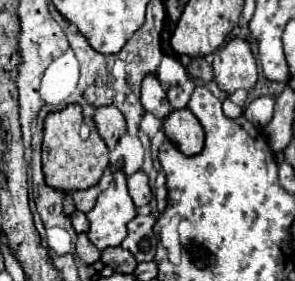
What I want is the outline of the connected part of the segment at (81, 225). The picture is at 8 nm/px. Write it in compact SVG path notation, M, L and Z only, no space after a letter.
M75 210L75 212L71 214L71 224L73 224L73 228L75 228L77 234L89 230L89 220L87 220L87 216L85 216L83 212L79 212L79 210Z

